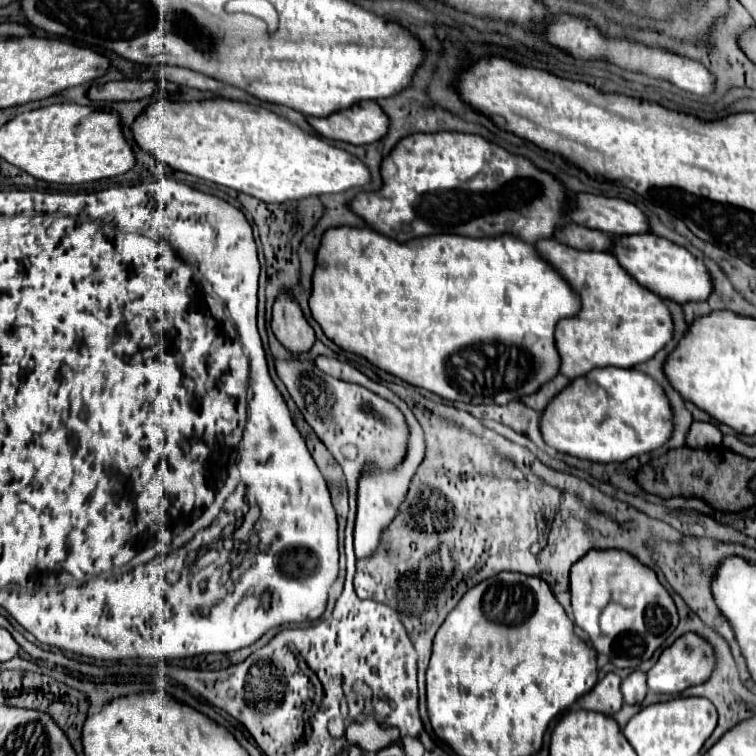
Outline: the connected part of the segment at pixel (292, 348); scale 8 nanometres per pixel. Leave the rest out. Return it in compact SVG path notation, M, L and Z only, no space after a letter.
M291 296L277 298L273 306L271 330L291 354L305 354L315 344L315 332Z

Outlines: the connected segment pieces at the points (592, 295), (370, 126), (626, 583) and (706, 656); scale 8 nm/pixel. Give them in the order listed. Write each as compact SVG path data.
M543 238L533 244L535 250L567 280L567 284L575 290L581 300L581 310L573 318L563 318L555 326L555 348L561 358L559 374L567 376L569 380L585 376L593 368L617 366L617 368L633 368L649 358L653 358L673 336L673 320L669 308L663 300L653 294L651 290L639 286L617 262L615 256L609 252L593 252L593 250L575 250L555 242L555 238Z
M361 100L347 110L333 112L325 118L305 116L311 128L329 140L341 140L349 144L371 144L383 138L389 130L385 112L373 100Z
M589 550L575 566L571 568L573 578L573 616L575 624L589 634L593 648L601 654L607 654L611 664L617 668L637 668L641 662L649 660L653 652L665 642L665 638L677 628L679 616L673 598L657 580L657 574L639 562L635 556L623 550Z
M687 632L661 652L657 664L647 672L647 684L653 692L659 692L659 694L681 694L689 686L707 682L715 670L715 662L717 660L711 644L703 636L695 632Z

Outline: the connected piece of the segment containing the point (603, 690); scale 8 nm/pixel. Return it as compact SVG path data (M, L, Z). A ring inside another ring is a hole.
M607 674L601 682L595 684L595 688L585 694L579 704L585 710L595 710L595 712L603 712L603 714L615 714L619 712L619 708L623 706L623 696L619 690L621 678L617 674Z

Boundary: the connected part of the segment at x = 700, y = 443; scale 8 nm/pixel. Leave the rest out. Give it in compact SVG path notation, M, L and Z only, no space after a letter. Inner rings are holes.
M693 422L685 436L685 446L693 448L693 450L717 448L717 446L721 446L721 440L723 440L723 434L711 422Z

